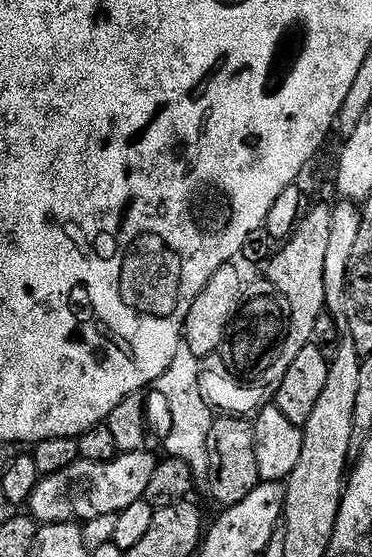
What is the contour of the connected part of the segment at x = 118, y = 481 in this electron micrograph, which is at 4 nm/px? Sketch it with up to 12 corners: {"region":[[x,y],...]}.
{"region":[[118,453],[41,477],[41,525],[117,515],[142,500],[159,457]]}

